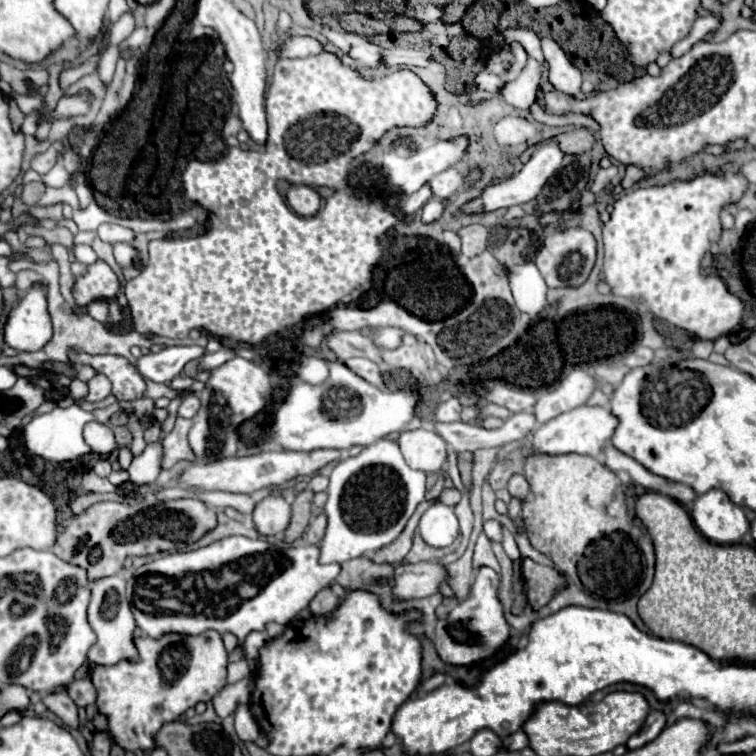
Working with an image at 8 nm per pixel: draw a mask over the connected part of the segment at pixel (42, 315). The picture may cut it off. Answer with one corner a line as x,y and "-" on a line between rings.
34,286
12,310
4,340
18,352
36,352
52,338
52,324
46,310
46,288

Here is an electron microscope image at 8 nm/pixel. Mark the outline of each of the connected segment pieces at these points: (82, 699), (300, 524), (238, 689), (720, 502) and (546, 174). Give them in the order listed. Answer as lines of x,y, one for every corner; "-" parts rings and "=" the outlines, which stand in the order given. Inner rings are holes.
90,678
72,680
72,682
68,682
66,686
62,686
62,690
66,690
66,694
68,694
68,696
74,700
74,704
80,706
80,708
96,702
96,690
94,690
94,684
92,684
=
310,488
296,494
296,500
292,504
292,520
284,532
286,542
292,544
304,534
304,528
308,526
308,520
312,514
312,496
314,496
314,492
=
248,674
246,678
238,680
234,684
228,684
212,700
216,714
220,718
226,718
226,716
236,712
238,704
250,704
250,692
252,690
254,690
254,676
252,674
=
710,490
698,496
694,500
692,520
696,528
716,544
736,544
750,530
744,510
722,490
=
553,139
545,140
537,144
536,152
532,154
532,158
522,166
522,170
508,178
506,182
500,182
500,184
494,184
494,186
488,186
480,196
468,200
466,204
460,206
460,214
466,214
466,216
474,216
474,214
488,214
488,212
494,212
494,210
500,210
500,208
510,208
510,206
516,206
516,204
526,204
530,200
536,198
536,194
540,192
540,188
544,186
544,182
560,168
562,164
562,156
564,152
556,146

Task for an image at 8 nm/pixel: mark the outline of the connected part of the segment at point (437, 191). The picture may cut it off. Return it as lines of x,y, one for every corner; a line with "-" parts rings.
448,168
444,172
440,172
438,176
434,176
430,180
430,188
432,188
432,194
440,200
444,198
450,198
452,194
458,192
458,186
462,184
462,176
456,168

